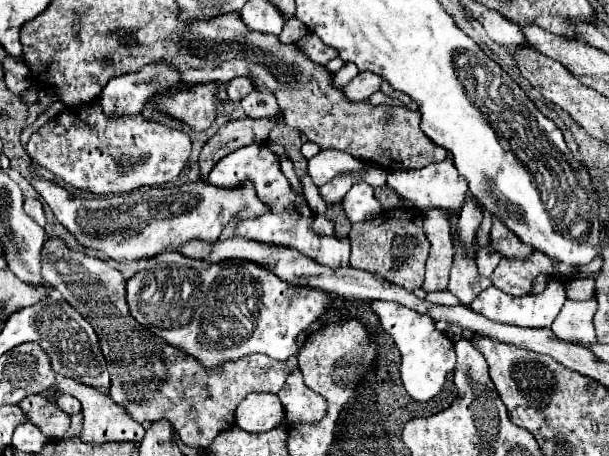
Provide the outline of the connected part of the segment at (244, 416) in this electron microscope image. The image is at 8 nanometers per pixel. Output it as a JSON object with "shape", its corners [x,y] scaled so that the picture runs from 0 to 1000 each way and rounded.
{"shape":[[[409,864],[389,890],[386,930],[406,947],[435,947],[458,934],[468,899],[455,864]]]}

